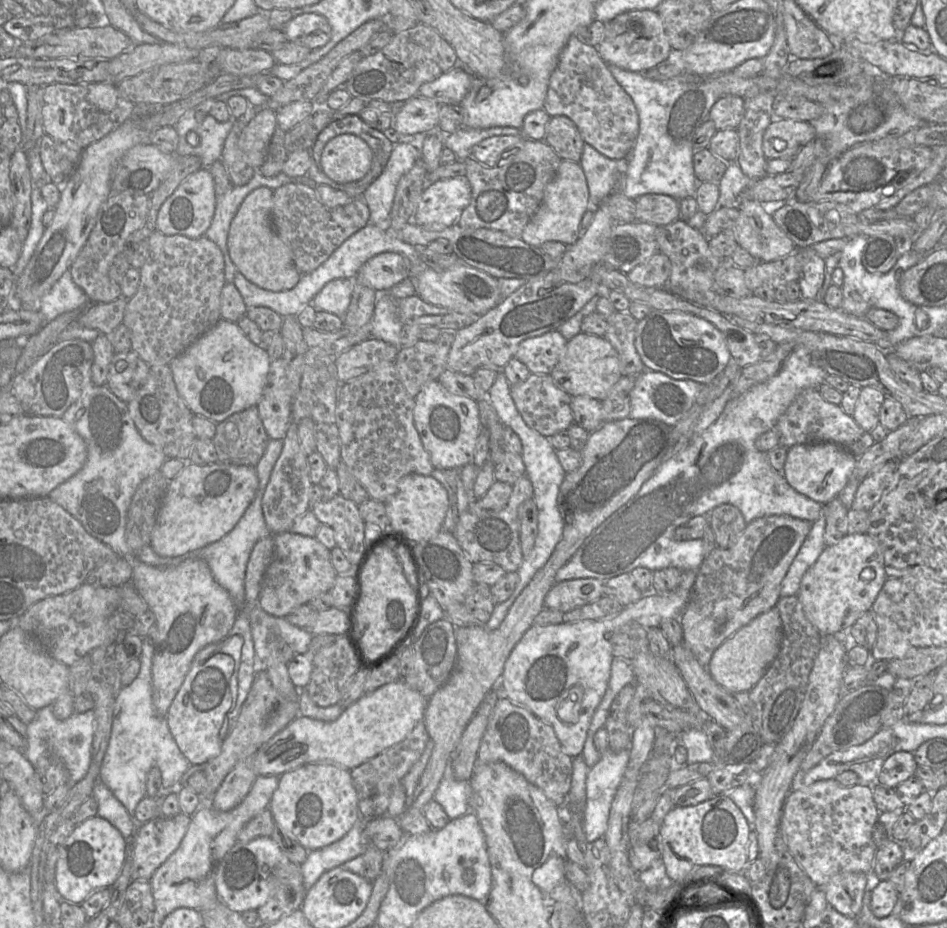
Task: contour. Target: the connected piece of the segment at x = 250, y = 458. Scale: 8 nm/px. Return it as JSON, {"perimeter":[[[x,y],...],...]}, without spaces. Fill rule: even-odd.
{"perimeter":[[[251,406],[218,423],[212,442],[219,462],[256,467],[269,440],[257,406]]]}

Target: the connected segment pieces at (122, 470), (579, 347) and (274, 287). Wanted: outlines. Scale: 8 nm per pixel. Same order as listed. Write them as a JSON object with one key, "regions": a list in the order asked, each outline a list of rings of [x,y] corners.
{"regions":[[[[90,384],[61,416],[84,440],[87,458],[83,467],[48,495],[75,517],[93,537],[115,553],[132,559],[125,537],[127,512],[139,484],[161,469],[168,459],[160,448],[147,442],[132,420],[128,405],[107,385]]],[[[580,332],[567,341],[566,348],[550,377],[558,388],[572,397],[587,396],[602,401],[622,377],[619,356],[604,337]]],[[[262,186],[251,191],[233,218],[228,234],[228,251],[237,270],[250,282],[273,292],[293,288],[301,274],[296,268],[289,247],[272,224],[273,190]]]]}

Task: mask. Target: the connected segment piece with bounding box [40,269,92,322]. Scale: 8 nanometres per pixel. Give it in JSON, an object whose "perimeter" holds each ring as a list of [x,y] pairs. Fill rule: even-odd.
{"perimeter":[[[68,269],[42,297],[40,312],[45,321],[50,322],[65,312],[88,308],[90,304],[87,295],[75,284]]]}

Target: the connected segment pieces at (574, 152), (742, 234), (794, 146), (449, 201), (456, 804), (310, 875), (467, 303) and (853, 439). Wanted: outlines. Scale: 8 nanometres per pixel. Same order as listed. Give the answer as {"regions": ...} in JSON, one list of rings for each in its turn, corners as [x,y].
{"regions":[[[[551,117],[543,141],[552,147],[562,160],[579,163],[585,142],[576,125],[568,117]]],[[[739,200],[739,216],[733,226],[738,245],[760,261],[781,259],[796,250],[793,241],[778,227],[771,210],[755,200]]],[[[775,118],[764,132],[762,150],[767,159],[792,159],[815,138],[815,128],[809,121]]],[[[465,177],[439,180],[424,189],[413,222],[427,229],[455,225],[470,201],[471,187]]],[[[449,761],[442,780],[434,794],[434,800],[441,805],[450,820],[452,820],[470,811],[469,797],[469,781],[456,779],[453,773],[452,763]]],[[[360,818],[340,840],[318,850],[308,851],[301,865],[305,890],[310,889],[325,872],[342,866],[347,861],[362,855],[367,846],[361,844],[365,819]]],[[[466,265],[452,267],[444,271],[422,270],[411,279],[416,295],[422,300],[463,314],[481,316],[502,301],[497,279]]],[[[817,388],[802,390],[787,410],[778,419],[775,428],[779,434],[780,446],[787,449],[799,444],[832,442],[851,452],[857,458],[867,451],[874,441],[839,405],[828,403]]]]}

